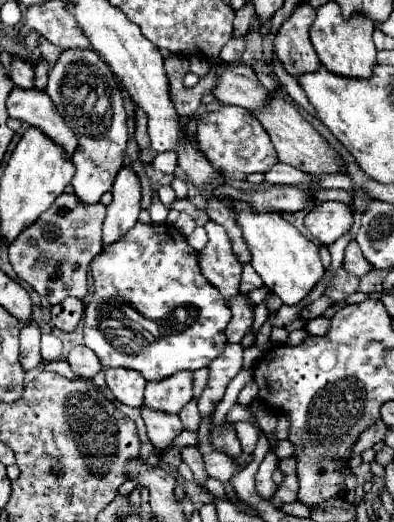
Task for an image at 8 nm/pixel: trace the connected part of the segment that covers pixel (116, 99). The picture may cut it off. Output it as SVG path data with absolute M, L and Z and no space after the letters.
M64 51L58 63L50 69L46 93L54 101L64 123L74 131L80 145L72 157L74 163L74 195L82 203L98 203L100 197L112 189L114 179L124 161L128 141L126 111L120 89L116 87L110 67L100 61L94 51Z

